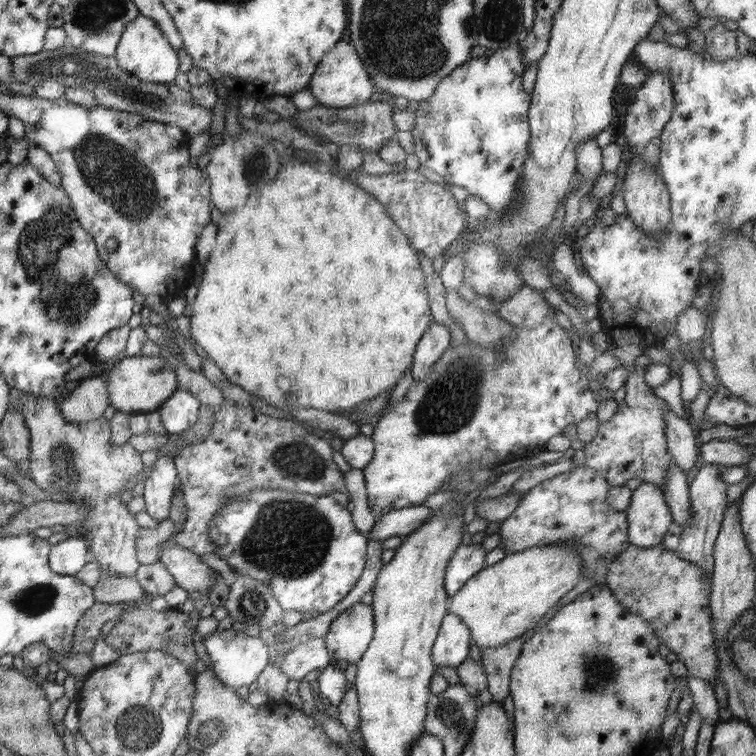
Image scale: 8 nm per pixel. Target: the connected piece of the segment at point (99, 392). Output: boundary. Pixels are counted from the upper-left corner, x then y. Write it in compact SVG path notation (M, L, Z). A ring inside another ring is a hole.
M100 377L84 378L69 397L59 401L61 413L71 423L96 420L110 406L108 383Z

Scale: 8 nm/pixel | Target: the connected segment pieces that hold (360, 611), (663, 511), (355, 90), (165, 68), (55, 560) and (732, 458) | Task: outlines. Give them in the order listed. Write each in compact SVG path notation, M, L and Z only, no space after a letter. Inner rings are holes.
M360 602L337 615L324 640L331 657L357 664L364 657L375 632L373 608Z
M643 482L632 491L625 514L629 522L629 544L636 547L660 546L673 523L662 487L652 483Z
M338 42L338 46L334 46L334 50L330 50L330 54L326 54L317 67L309 89L318 101L318 106L340 109L369 102L374 94L374 86L361 56L354 52L354 46L348 42Z
M138 15L128 22L115 51L115 58L121 70L128 76L136 76L145 82L166 83L172 82L178 74L178 54L165 33L153 21L144 15Z
M69 537L53 545L49 555L49 566L54 572L75 576L81 572L88 562L88 546L79 538Z
M712 439L699 448L700 460L705 464L744 467L753 457L752 450L747 448L747 443L742 444L741 441Z

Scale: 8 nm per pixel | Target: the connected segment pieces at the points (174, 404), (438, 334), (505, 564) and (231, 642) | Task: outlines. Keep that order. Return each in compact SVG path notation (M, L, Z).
M178 388L157 411L160 413L160 421L166 427L166 432L170 435L180 435L194 426L194 422L200 416L200 405L200 400L195 394L187 389Z
M435 323L432 328L421 338L414 357L412 376L416 381L424 381L444 351L450 345L450 330L444 324Z
M536 546L515 554L507 555L501 562L482 569L470 579L454 597L449 598L449 612L458 614L472 631L473 642L482 647L496 647L510 642L535 628L544 620L542 616L556 606L556 602L575 588L581 580L583 560L575 546Z
M242 628L217 629L214 633L204 637L203 644L212 659L213 672L230 688L250 686L268 666L269 652L264 640L259 636L246 635Z

